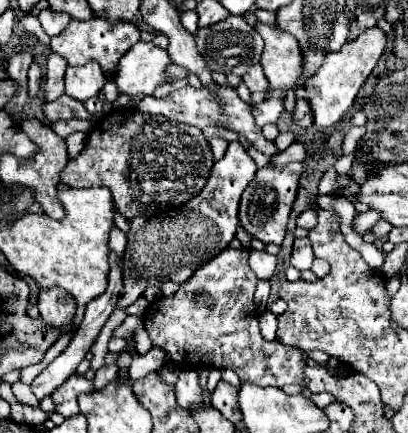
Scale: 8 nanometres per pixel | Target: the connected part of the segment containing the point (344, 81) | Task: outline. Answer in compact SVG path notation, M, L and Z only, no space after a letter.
M374 26L366 32L362 32L354 42L344 44L338 52L332 52L324 58L318 72L302 88L302 96L310 104L316 126L334 126L336 122L340 122L340 118L354 104L358 90L362 88L362 84L370 76L372 68L380 60L384 48L386 48L386 34Z

